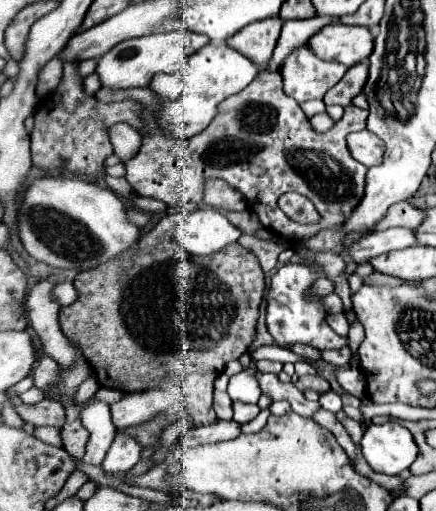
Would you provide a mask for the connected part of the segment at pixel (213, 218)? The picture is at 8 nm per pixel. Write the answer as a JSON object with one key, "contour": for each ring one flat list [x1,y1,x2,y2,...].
{"contour":[[193,211,185,223,177,227,177,243,191,255,209,255,221,251,225,245,235,243,241,237,239,229,233,227,227,217,217,211]]}

